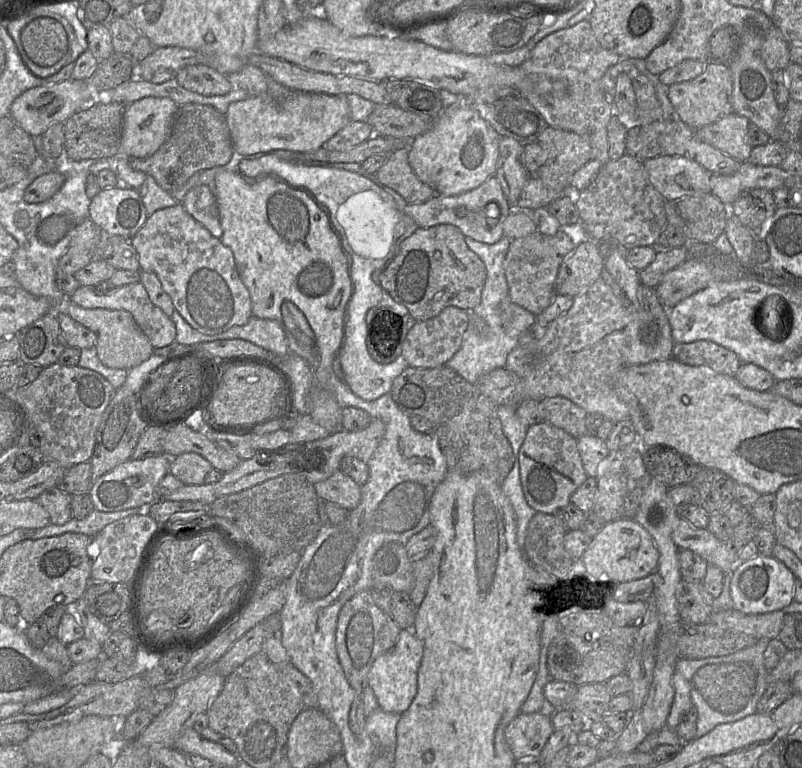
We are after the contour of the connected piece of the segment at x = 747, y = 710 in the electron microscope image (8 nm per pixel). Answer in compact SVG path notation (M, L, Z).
M692 687L691 701L698 711L696 737L707 734L718 724L734 722L757 713L757 704L753 703L748 703L743 709L732 713L720 712L709 705L696 687Z

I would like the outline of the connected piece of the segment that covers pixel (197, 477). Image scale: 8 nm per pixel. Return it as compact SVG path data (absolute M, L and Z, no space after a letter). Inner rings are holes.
M183 453L171 458L169 473L184 485L201 485L209 471L211 463L197 453Z

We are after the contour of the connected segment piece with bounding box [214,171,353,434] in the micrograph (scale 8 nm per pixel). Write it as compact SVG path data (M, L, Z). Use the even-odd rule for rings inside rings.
M222 171L214 178L214 195L218 206L220 224L223 230L223 234L219 240L233 252L239 277L251 297L252 316L277 321L286 335L290 351L302 357L310 366L314 375L312 392L310 393L310 417L315 423L328 430L330 434L343 430L343 408L338 404L334 394L330 391L329 383L330 376L334 374L334 358L343 342L346 308L353 289L350 275L352 264L351 252L353 252L353 250L347 241L343 228L336 220L334 220L334 222L331 221L331 218L324 212L324 206L318 204L309 193L305 190L294 188L274 176L262 176L256 178L253 183L249 183L239 174L231 171Z

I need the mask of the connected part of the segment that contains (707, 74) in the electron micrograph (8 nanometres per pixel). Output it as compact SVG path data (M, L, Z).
M708 62L704 71L694 79L669 86L668 97L674 115L693 130L733 113L732 75L728 64Z

